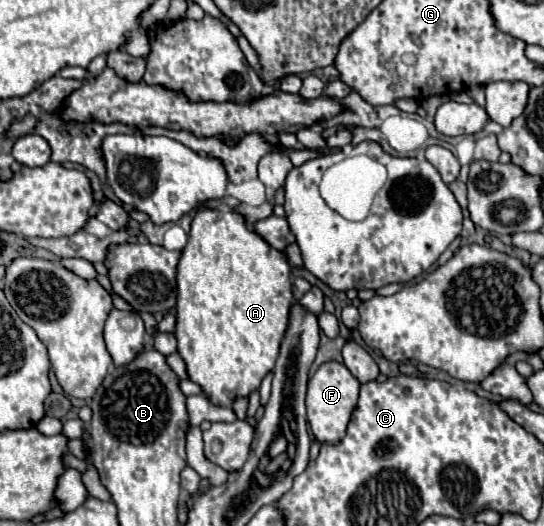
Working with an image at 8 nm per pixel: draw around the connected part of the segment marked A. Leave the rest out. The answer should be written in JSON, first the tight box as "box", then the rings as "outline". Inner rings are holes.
{"box":[174,209,294,407],"outline":[[[216,209],[196,213],[178,263],[178,323],[174,335],[190,379],[202,387],[210,403],[228,407],[238,395],[250,395],[250,391],[260,387],[260,381],[278,359],[280,343],[290,323],[290,305],[294,303],[292,289],[286,253],[270,247],[246,223],[244,215]]]}

